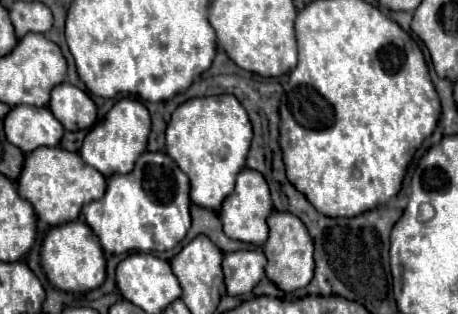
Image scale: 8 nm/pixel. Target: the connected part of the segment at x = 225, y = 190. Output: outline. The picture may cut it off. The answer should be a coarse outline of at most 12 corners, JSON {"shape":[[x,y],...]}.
{"shape":[[230,96],[176,108],[165,152],[190,200],[220,210],[246,166],[252,124]]}

